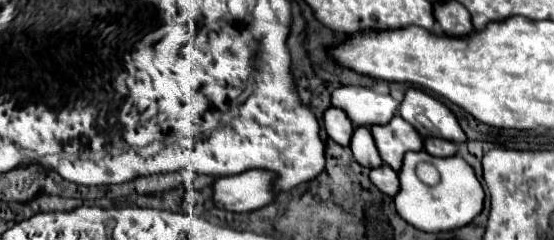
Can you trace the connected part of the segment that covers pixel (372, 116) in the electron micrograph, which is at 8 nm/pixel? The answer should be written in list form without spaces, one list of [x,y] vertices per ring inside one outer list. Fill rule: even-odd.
[[[341,86],[333,92],[333,106],[347,112],[355,126],[385,124],[395,116],[399,102],[367,86]]]

